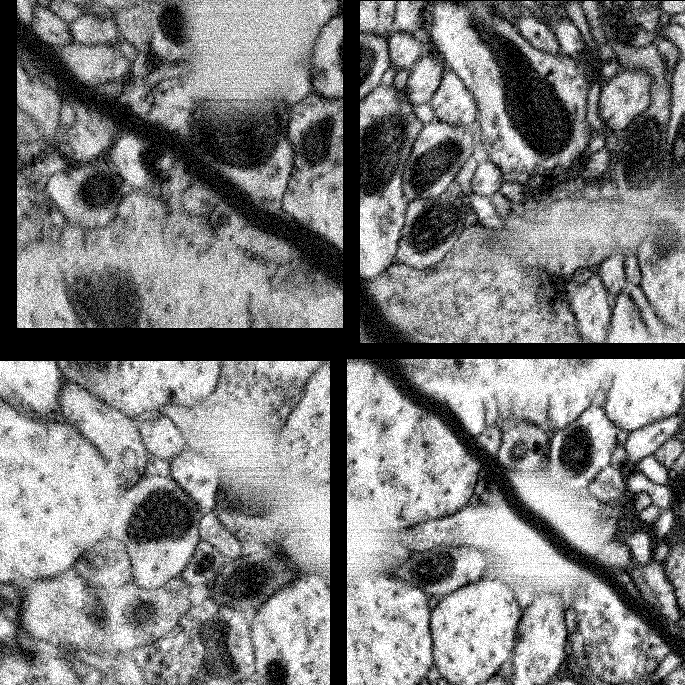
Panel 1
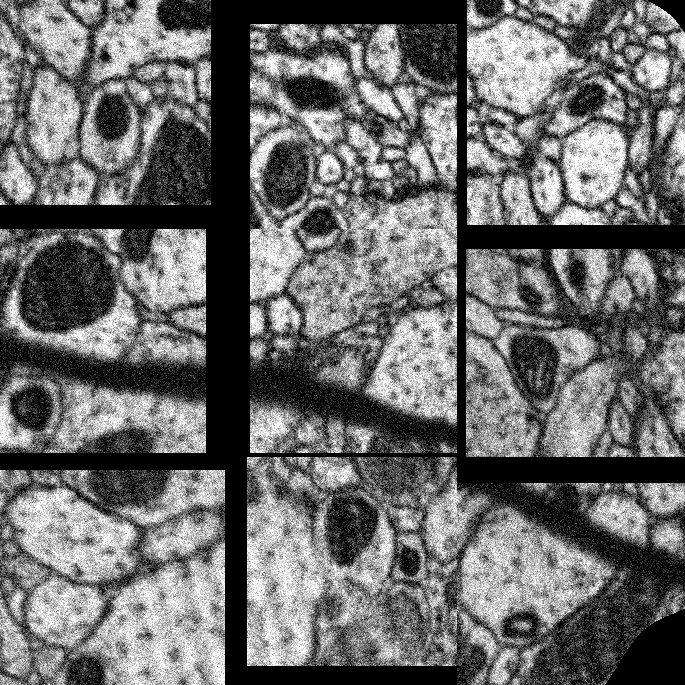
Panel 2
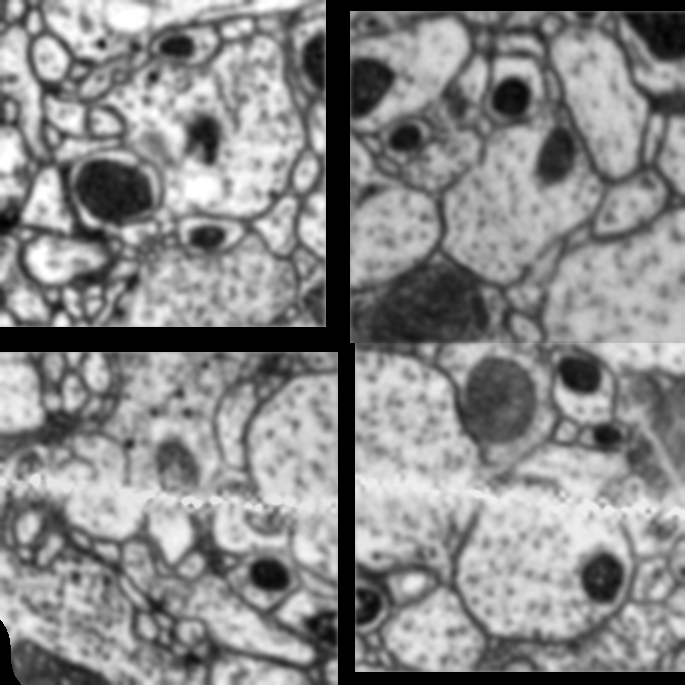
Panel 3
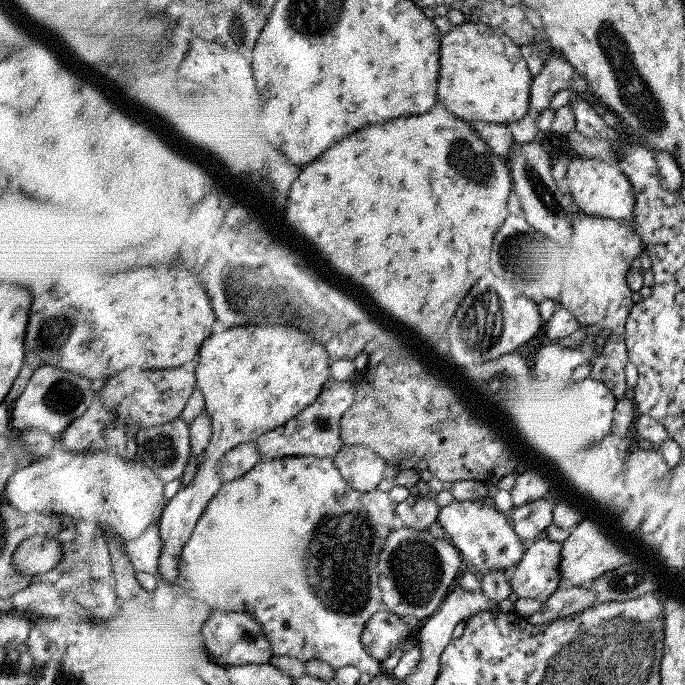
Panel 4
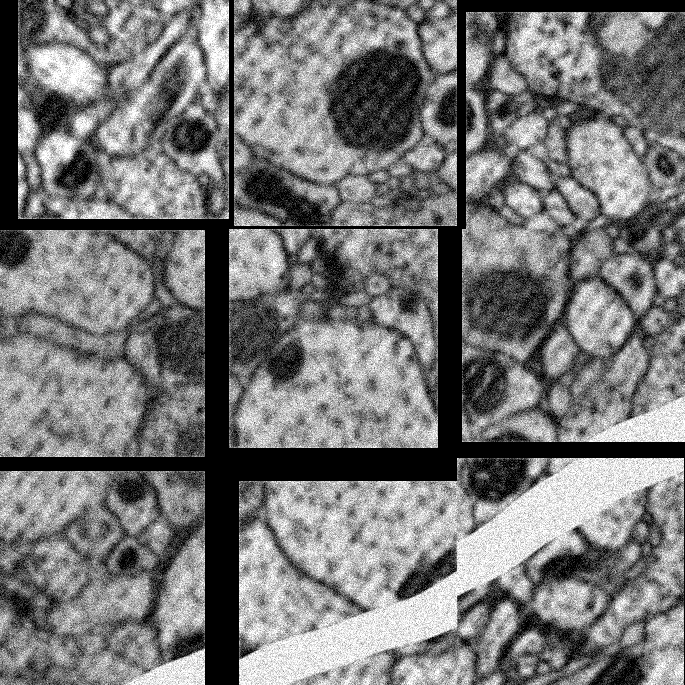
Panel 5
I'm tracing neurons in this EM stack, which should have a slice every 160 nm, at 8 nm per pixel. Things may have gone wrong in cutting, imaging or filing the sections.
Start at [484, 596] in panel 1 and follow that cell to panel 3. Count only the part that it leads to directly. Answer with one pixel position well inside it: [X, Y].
[434, 636]

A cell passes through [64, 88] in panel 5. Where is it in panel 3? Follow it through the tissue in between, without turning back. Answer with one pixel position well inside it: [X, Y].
[370, 83]

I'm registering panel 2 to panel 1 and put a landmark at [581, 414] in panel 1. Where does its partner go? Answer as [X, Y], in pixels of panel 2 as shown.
[568, 215]

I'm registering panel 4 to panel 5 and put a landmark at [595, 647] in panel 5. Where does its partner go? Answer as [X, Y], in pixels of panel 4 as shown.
[623, 151]

